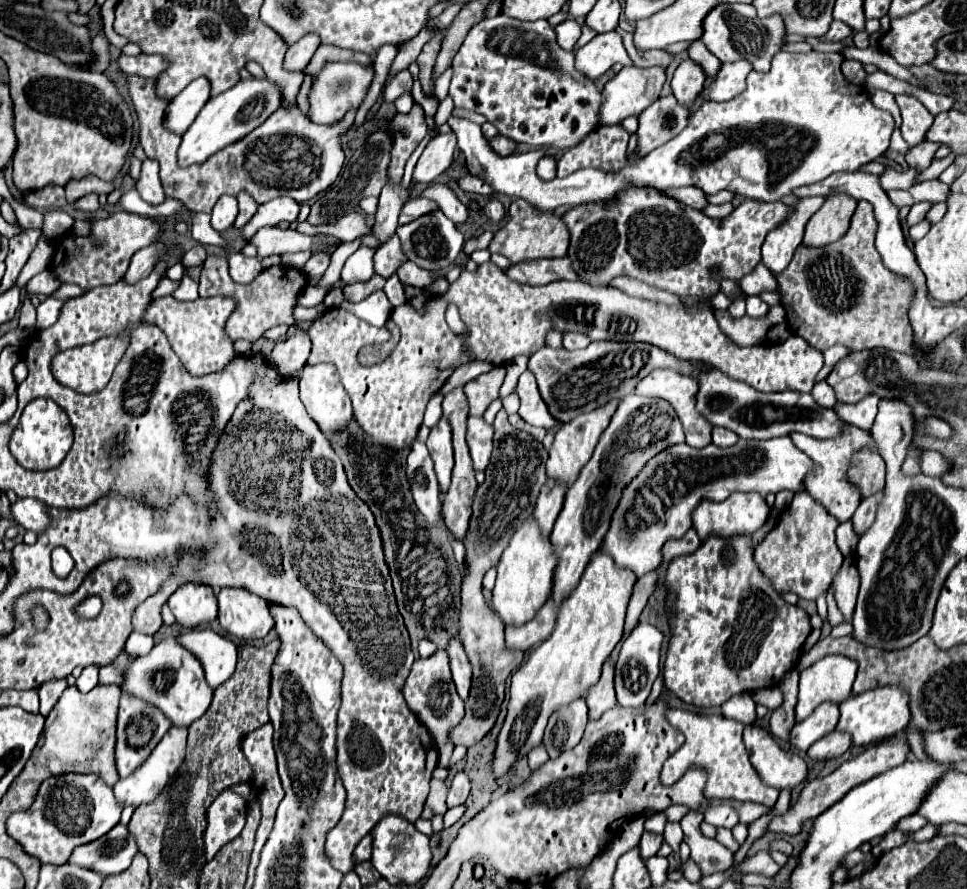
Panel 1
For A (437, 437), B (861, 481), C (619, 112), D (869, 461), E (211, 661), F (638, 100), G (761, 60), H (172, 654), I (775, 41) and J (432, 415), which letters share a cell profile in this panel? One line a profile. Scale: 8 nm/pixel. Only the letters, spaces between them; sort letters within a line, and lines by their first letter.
A
B D
C F
E
G I
H
J

